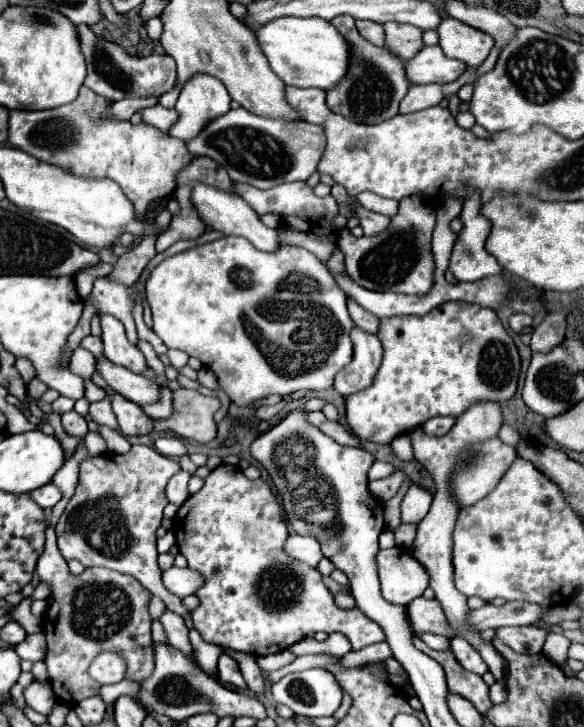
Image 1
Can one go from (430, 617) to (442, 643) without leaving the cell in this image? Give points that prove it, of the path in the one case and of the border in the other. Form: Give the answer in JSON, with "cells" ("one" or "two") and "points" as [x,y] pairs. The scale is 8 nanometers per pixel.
{"cells":"two","points":[[417,635],[420,635],[421,633],[434,633],[451,639]]}

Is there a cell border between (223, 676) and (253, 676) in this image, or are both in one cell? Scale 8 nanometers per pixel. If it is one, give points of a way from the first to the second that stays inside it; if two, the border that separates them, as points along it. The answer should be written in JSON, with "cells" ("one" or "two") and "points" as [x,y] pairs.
{"cells":"two","points":[[223,653],[229,654],[234,660],[236,660],[238,666],[240,667],[240,672],[242,673],[244,680],[246,681],[247,688]]}

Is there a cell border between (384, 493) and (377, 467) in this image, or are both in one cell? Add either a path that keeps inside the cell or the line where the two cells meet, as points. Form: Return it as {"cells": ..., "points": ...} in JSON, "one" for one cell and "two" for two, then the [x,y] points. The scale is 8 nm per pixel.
{"cells":"two","points":[[370,482],[374,480],[381,480],[382,478],[387,478],[388,476],[394,474],[394,472],[397,472],[397,470]]}

